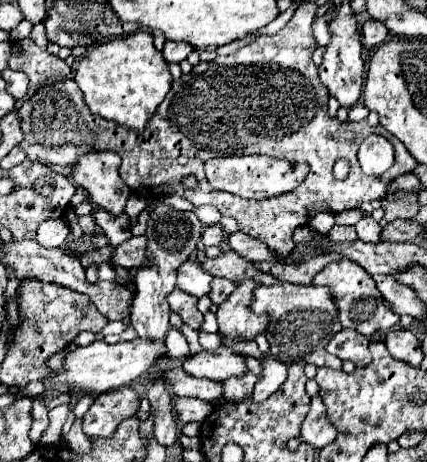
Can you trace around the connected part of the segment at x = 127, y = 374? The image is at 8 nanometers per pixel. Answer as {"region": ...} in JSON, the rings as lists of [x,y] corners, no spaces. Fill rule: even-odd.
{"region":[[[95,340],[89,346],[79,346],[77,350],[71,350],[65,358],[65,364],[59,372],[49,374],[47,378],[43,378],[45,390],[41,396],[45,398],[57,398],[61,396],[61,392],[57,390],[57,386],[67,384],[69,392],[89,392],[89,394],[103,394],[103,392],[111,392],[111,390],[119,390],[123,386],[129,386],[137,376],[141,376],[143,372],[147,372],[155,360],[159,356],[163,356],[165,344],[153,344],[147,340],[135,340],[135,342],[117,342],[117,344],[107,344],[103,340]]]}

